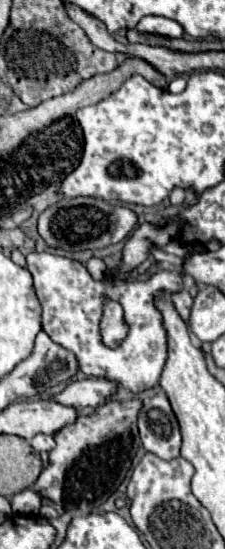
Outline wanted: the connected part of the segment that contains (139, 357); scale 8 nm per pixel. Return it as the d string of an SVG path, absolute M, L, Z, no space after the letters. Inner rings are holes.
M32 252L26 256L26 264L34 278L38 300L42 304L42 330L56 344L76 354L80 370L92 370L94 376L118 380L134 394L158 384L168 358L168 340L166 328L162 324L162 314L154 302L158 296L170 296L184 290L184 284L176 284L176 276L172 272L156 272L146 282L122 280L114 276L98 282L90 276L84 264L64 256ZM102 296L118 300L124 308L124 322L128 324L128 334L118 348L108 348L100 336Z

